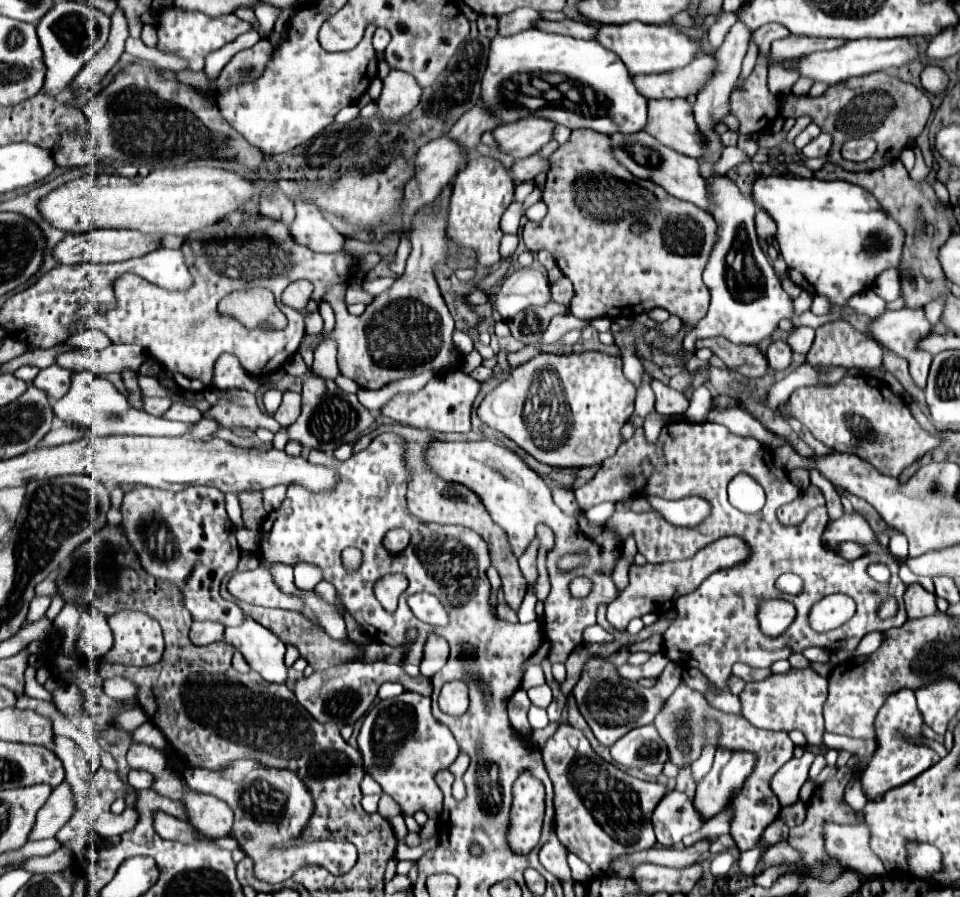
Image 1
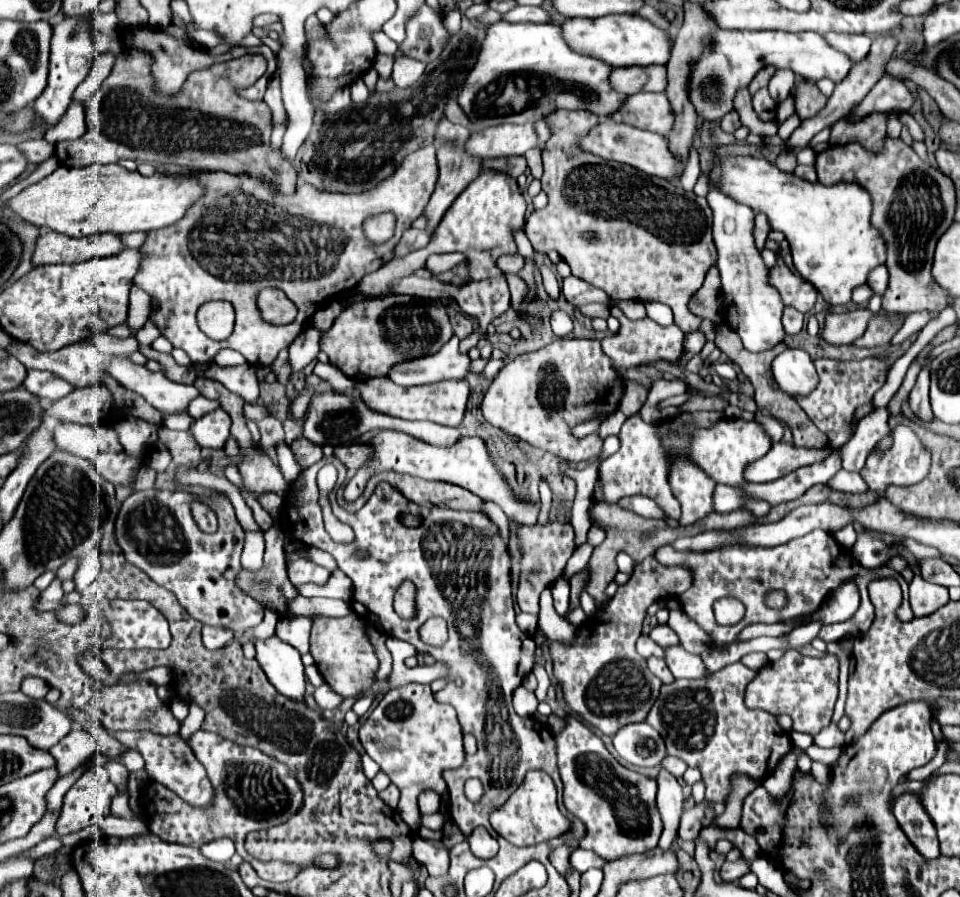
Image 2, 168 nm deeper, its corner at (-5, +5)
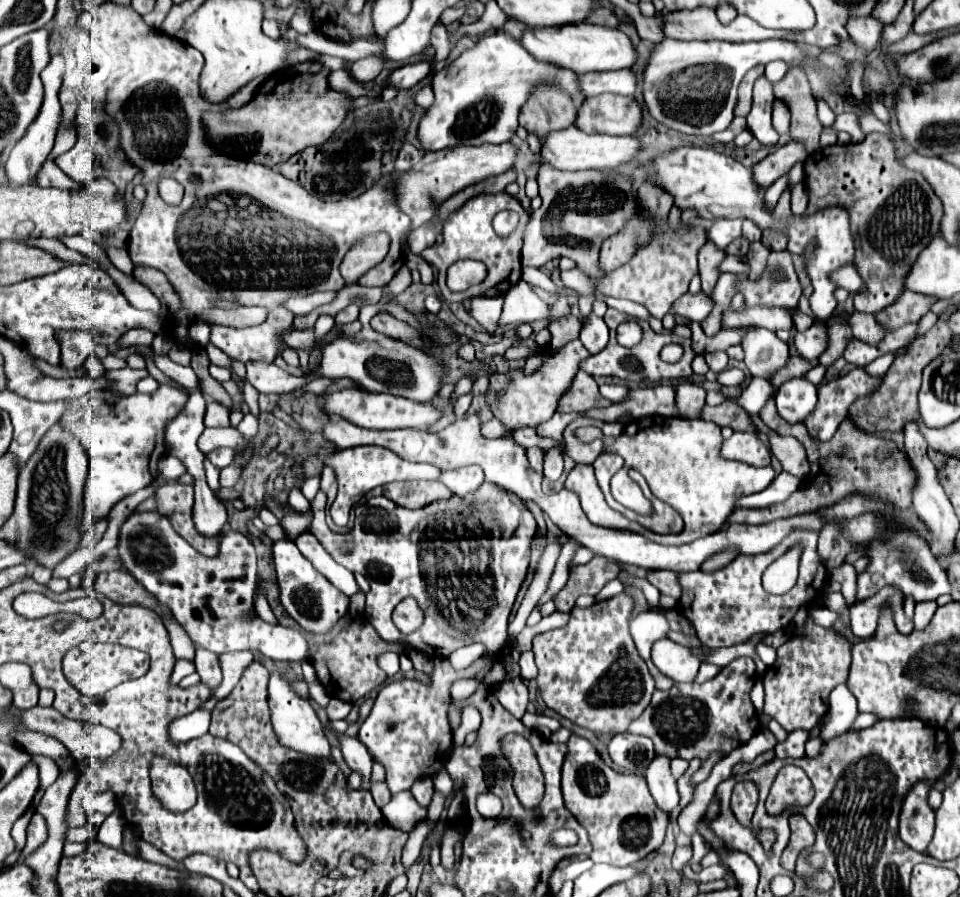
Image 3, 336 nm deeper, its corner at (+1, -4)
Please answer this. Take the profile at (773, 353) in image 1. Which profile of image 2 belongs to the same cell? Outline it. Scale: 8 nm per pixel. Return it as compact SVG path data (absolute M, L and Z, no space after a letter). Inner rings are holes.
M788 349L772 363L772 373L778 387L792 399L808 395L818 385L818 373L810 355L802 349Z

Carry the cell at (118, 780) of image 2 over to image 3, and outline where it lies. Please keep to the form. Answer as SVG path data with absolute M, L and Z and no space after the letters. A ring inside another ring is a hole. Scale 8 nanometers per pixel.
M116 810L102 822L100 832L98 832L98 840L102 844L112 846L112 848L120 848L122 846L122 834L124 834L124 818L120 816L120 810Z

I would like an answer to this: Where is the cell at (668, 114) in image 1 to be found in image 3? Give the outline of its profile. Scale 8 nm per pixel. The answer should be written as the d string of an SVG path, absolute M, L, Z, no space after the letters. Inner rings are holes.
M600 94L586 98L578 110L576 124L586 134L612 134L612 136L634 136L636 128L642 126L642 106L628 96Z

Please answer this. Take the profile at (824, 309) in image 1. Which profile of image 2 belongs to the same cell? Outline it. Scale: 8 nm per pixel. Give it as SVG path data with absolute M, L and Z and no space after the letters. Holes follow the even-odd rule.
M768 239L766 247L776 253L776 267L770 269L770 277L768 277L770 285L778 289L778 293L782 297L782 303L786 307L794 307L800 313L808 313L814 307L816 289L808 281L804 281L802 277L798 277L796 273L792 273L786 267L786 263L780 255L780 245L776 241Z

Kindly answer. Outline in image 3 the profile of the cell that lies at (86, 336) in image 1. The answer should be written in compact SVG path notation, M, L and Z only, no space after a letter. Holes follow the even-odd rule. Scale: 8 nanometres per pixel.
M140 328L140 330L128 330L118 340L118 344L120 346L150 346L152 338L154 338L154 334L150 330L144 330L144 328Z

